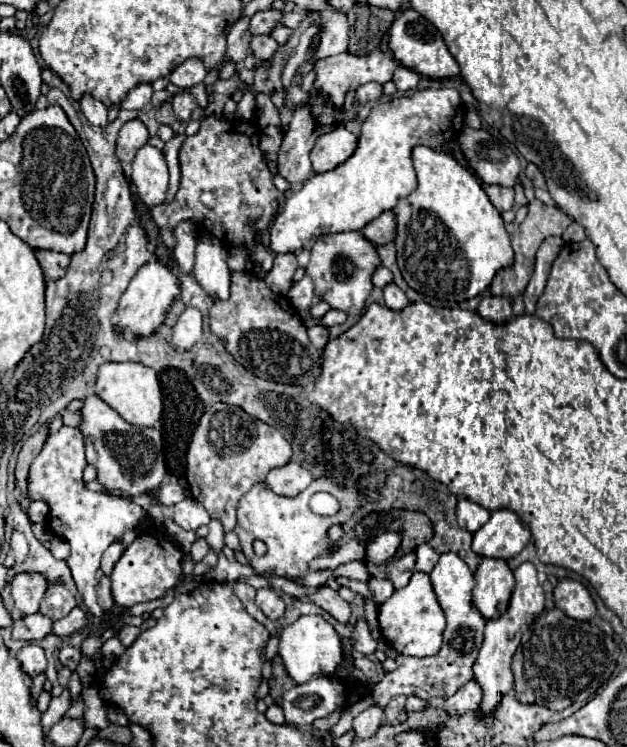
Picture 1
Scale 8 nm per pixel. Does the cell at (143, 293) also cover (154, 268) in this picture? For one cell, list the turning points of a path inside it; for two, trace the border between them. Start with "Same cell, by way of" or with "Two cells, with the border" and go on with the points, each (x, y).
Same cell, by way of (147, 281)

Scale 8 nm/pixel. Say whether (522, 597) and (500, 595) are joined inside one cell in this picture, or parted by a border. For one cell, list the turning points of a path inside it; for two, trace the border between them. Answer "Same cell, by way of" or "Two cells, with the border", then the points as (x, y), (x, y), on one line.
Two cells, with the border (487, 620), (497, 619), (498, 617), (500, 617), (500, 615), (502, 615), (502, 613), (506, 612), (512, 593), (515, 589), (515, 577), (513, 572)

